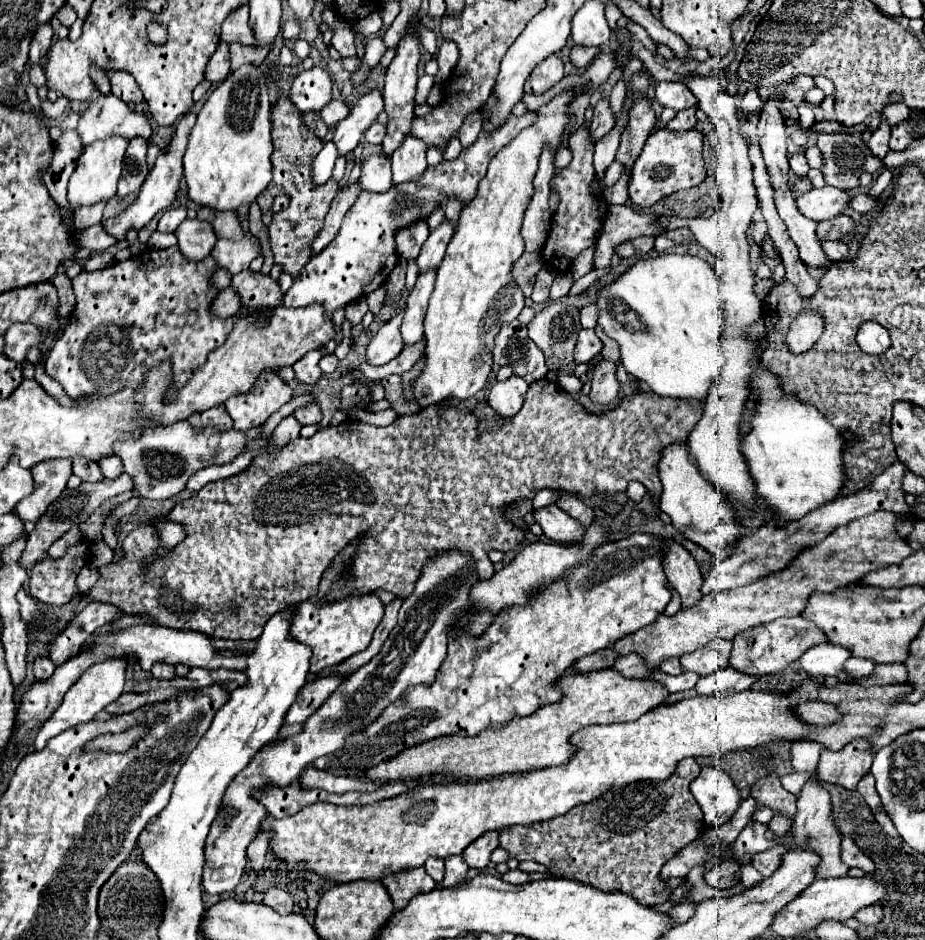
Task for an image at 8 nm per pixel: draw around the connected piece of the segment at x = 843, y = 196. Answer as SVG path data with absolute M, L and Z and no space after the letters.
M824 186L820 190L816 188L810 190L806 196L800 196L798 210L816 222L822 222L822 220L832 220L838 214L842 214L850 206L850 200L852 200L850 192Z

